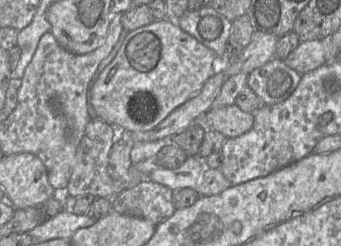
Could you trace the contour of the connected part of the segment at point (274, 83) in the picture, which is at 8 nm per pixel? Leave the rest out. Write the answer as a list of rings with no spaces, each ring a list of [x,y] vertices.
[[[274,57],[248,75],[247,85],[256,93],[263,105],[273,105],[289,98],[301,77],[302,75],[289,68],[284,60]]]

